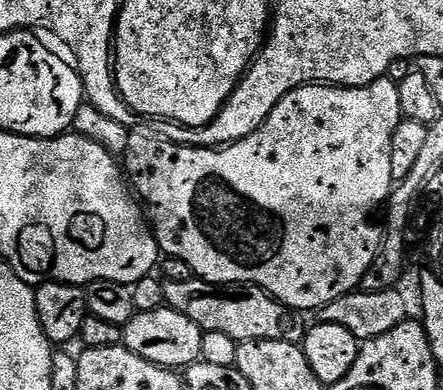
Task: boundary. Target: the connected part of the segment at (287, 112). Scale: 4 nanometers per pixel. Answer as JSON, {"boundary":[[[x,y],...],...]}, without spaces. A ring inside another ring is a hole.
{"boundary":[[[376,79],[362,87],[341,87],[337,91],[297,91],[297,95],[288,95],[271,109],[267,121],[251,137],[230,143],[228,147],[187,147],[180,142],[160,139],[157,135],[148,135],[145,131],[130,130],[127,149],[123,156],[123,171],[127,182],[135,192],[136,198],[143,204],[147,222],[157,238],[157,246],[170,259],[187,261],[194,276],[208,283],[222,285],[252,285],[268,291],[274,299],[283,301],[289,307],[302,313],[320,312],[322,307],[349,292],[358,290],[361,278],[367,269],[377,260],[377,253],[383,242],[383,231],[373,224],[373,214],[386,206],[395,186],[391,177],[391,137],[402,121],[399,105],[399,89],[392,79]]]}

